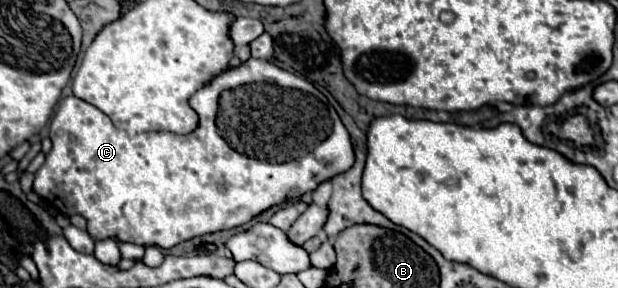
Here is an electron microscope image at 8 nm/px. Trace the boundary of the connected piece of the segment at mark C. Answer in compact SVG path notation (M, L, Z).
M249 59L245 63L241 63L239 67L231 67L225 73L221 73L213 83L209 83L207 87L199 89L193 97L191 97L191 107L199 113L199 127L189 133L189 135L175 135L175 133L139 133L139 137L129 137L125 135L125 131L117 129L111 119L107 115L103 115L97 107L85 103L83 99L77 97L67 97L59 103L59 109L51 121L51 141L53 141L53 149L45 159L45 165L41 167L41 173L35 173L35 183L33 189L35 193L39 193L49 205L55 205L63 215L71 217L73 213L79 213L87 219L87 231L93 239L115 239L115 241L129 241L129 243L137 243L137 245L157 245L163 249L169 249L181 241L205 235L205 233L213 233L213 231L225 231L225 229L233 229L239 225L245 225L247 221L251 221L255 215L263 213L265 209L279 205L291 197L301 197L303 193L309 193L313 189L317 189L317 185L321 181L327 181L343 171L347 171L353 165L353 147L349 141L349 133L343 127L339 115L335 113L333 105L327 101L327 97L317 91L317 87L313 83L309 83L303 77L297 77L289 71L279 69L277 65L269 63L269 61L261 61L261 59Z

